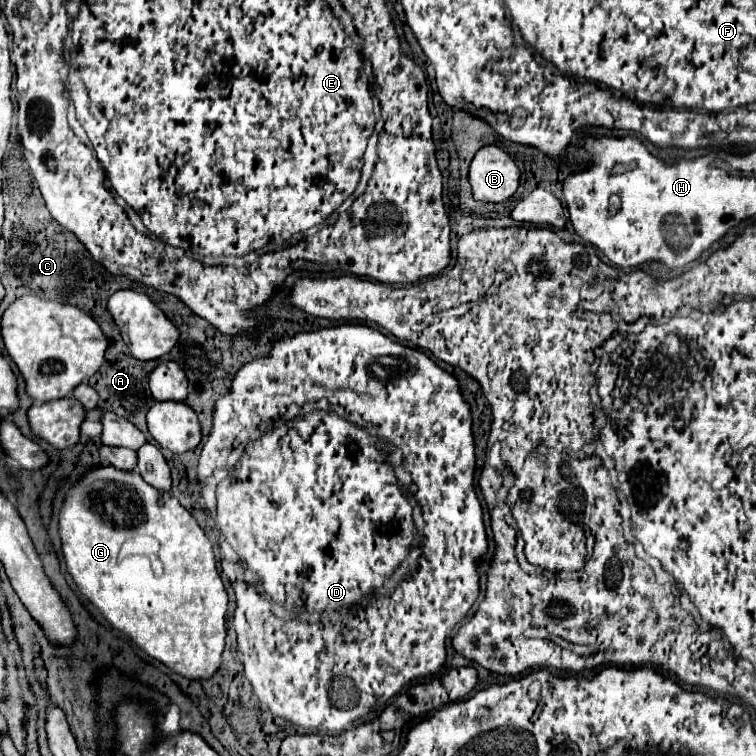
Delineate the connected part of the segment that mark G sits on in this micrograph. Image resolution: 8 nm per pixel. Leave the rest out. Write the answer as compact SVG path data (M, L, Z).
M99 466L89 470L85 478L69 490L61 508L59 536L69 574L115 630L129 636L149 656L189 680L207 680L219 670L227 634L227 592L215 566L211 542L177 498L167 498L167 494L149 486L137 472Z

